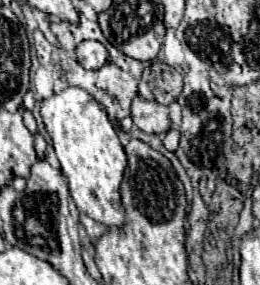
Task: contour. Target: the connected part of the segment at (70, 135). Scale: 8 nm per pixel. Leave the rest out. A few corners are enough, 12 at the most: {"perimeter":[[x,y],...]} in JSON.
{"perimeter":[[70,86],[40,114],[78,212],[122,228],[126,152]]}

